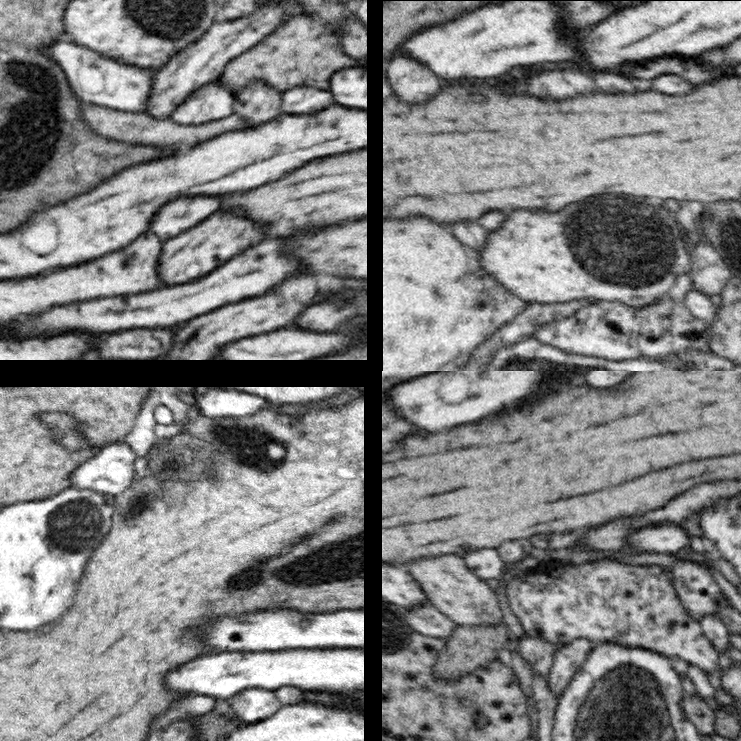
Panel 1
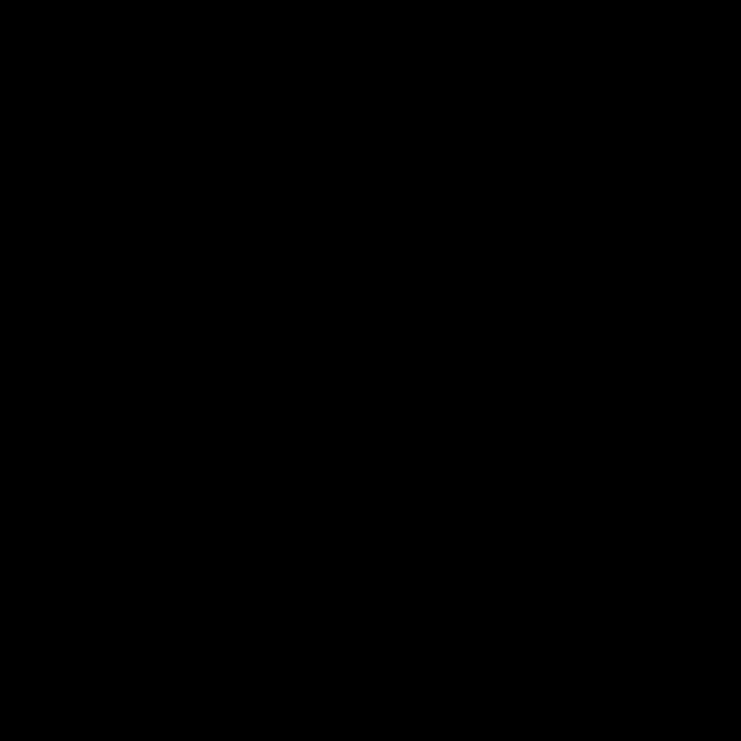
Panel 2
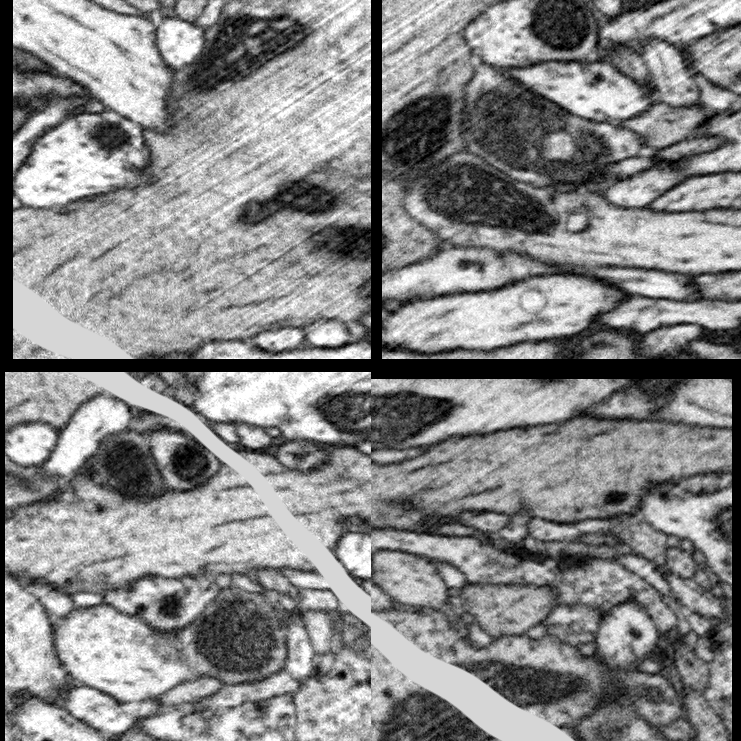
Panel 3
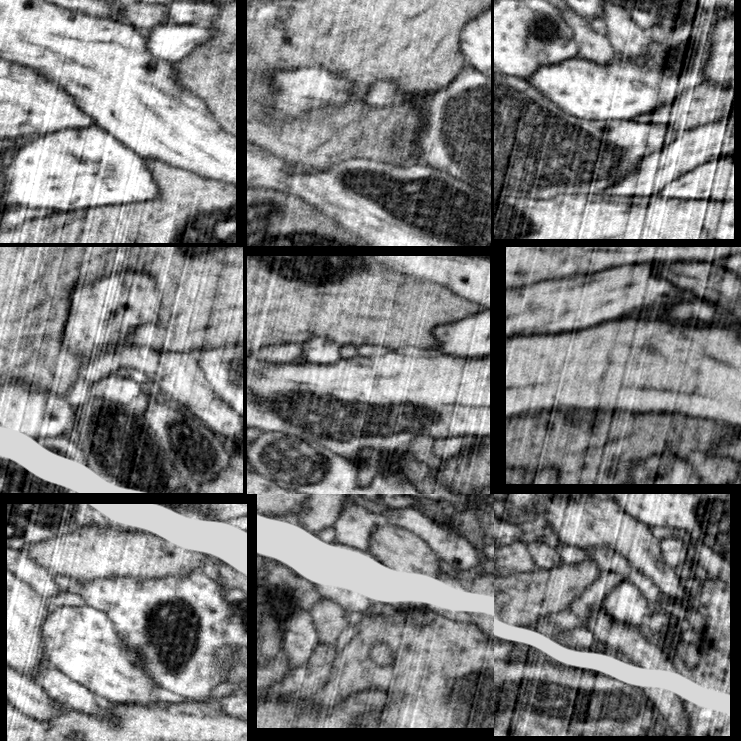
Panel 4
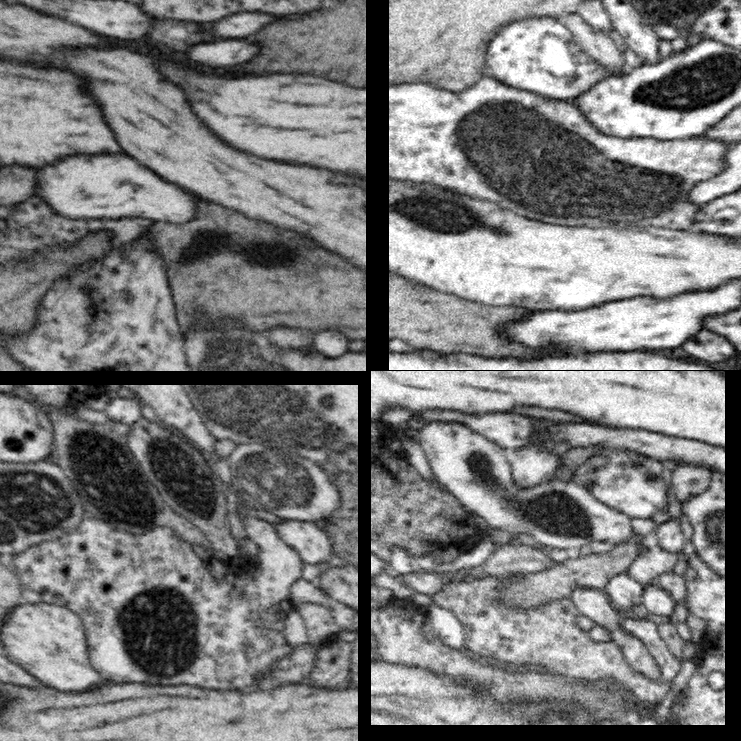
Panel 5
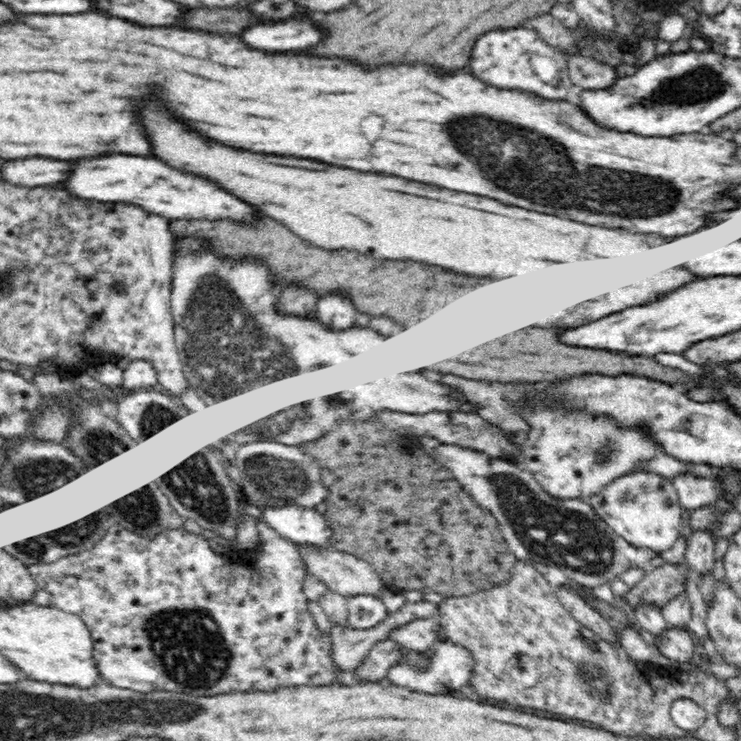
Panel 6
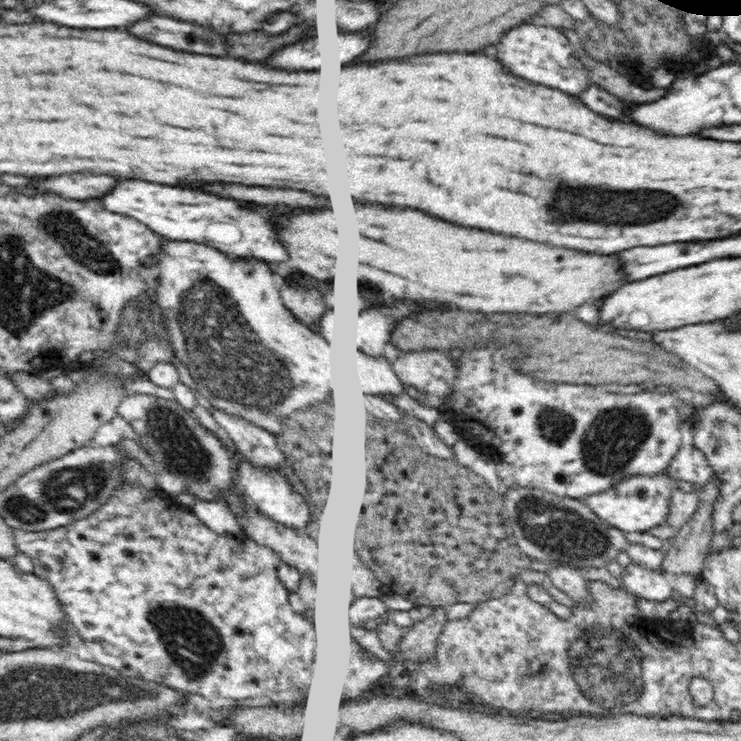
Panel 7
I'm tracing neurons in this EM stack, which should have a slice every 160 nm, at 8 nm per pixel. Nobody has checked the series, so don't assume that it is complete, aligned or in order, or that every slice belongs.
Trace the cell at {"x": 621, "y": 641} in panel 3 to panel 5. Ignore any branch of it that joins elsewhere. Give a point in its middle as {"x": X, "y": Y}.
{"x": 626, "y": 592}

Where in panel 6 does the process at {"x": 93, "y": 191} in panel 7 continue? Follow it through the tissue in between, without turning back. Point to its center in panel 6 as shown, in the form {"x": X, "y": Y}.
{"x": 22, "y": 172}

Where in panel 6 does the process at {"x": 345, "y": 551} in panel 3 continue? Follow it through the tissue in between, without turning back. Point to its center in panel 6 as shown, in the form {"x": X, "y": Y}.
{"x": 304, "y": 526}

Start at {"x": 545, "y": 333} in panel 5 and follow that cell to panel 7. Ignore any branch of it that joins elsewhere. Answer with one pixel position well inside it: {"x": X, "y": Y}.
{"x": 707, "y": 291}

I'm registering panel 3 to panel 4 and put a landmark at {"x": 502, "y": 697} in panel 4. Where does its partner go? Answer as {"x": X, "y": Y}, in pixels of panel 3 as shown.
{"x": 517, "y": 692}

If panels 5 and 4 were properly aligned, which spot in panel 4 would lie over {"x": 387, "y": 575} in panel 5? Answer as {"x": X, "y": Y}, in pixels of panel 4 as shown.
{"x": 417, "y": 566}

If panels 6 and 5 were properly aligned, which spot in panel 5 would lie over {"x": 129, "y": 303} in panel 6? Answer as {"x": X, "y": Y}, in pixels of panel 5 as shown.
{"x": 137, "y": 313}

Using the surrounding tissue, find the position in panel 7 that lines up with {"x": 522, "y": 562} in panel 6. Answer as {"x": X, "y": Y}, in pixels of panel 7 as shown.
{"x": 531, "y": 562}

